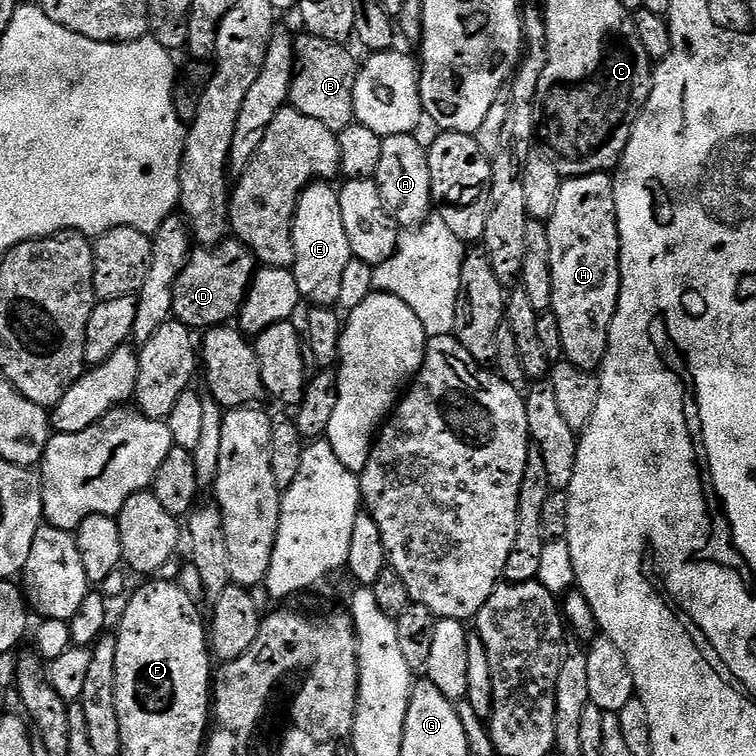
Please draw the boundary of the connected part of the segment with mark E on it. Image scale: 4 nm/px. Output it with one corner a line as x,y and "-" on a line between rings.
328,182
308,185
296,203
296,213
292,219
294,242
292,273
298,282
301,301
317,308
339,305
342,273
346,271
346,262
354,258
350,250
350,238
346,238
346,226
342,223
340,194
332,187
333,185

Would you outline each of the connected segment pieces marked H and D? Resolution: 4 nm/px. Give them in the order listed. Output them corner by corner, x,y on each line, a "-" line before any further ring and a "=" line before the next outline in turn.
607,172
569,176
558,190
554,214
547,220
552,267
552,307
562,334
564,360
582,370
595,373
608,353
608,335
620,297
620,231
616,221
614,180
=
229,238
221,244
193,247
178,282
174,282
173,317
193,330
219,328
235,321
257,271
256,256
241,240

